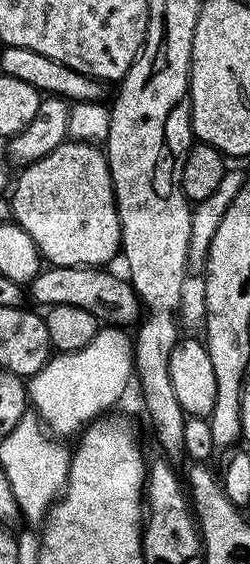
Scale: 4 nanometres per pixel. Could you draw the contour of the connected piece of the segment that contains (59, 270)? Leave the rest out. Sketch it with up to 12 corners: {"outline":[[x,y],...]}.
{"outline":[[51,267],[28,287],[42,308],[72,306],[135,325],[133,286],[105,269]]}

